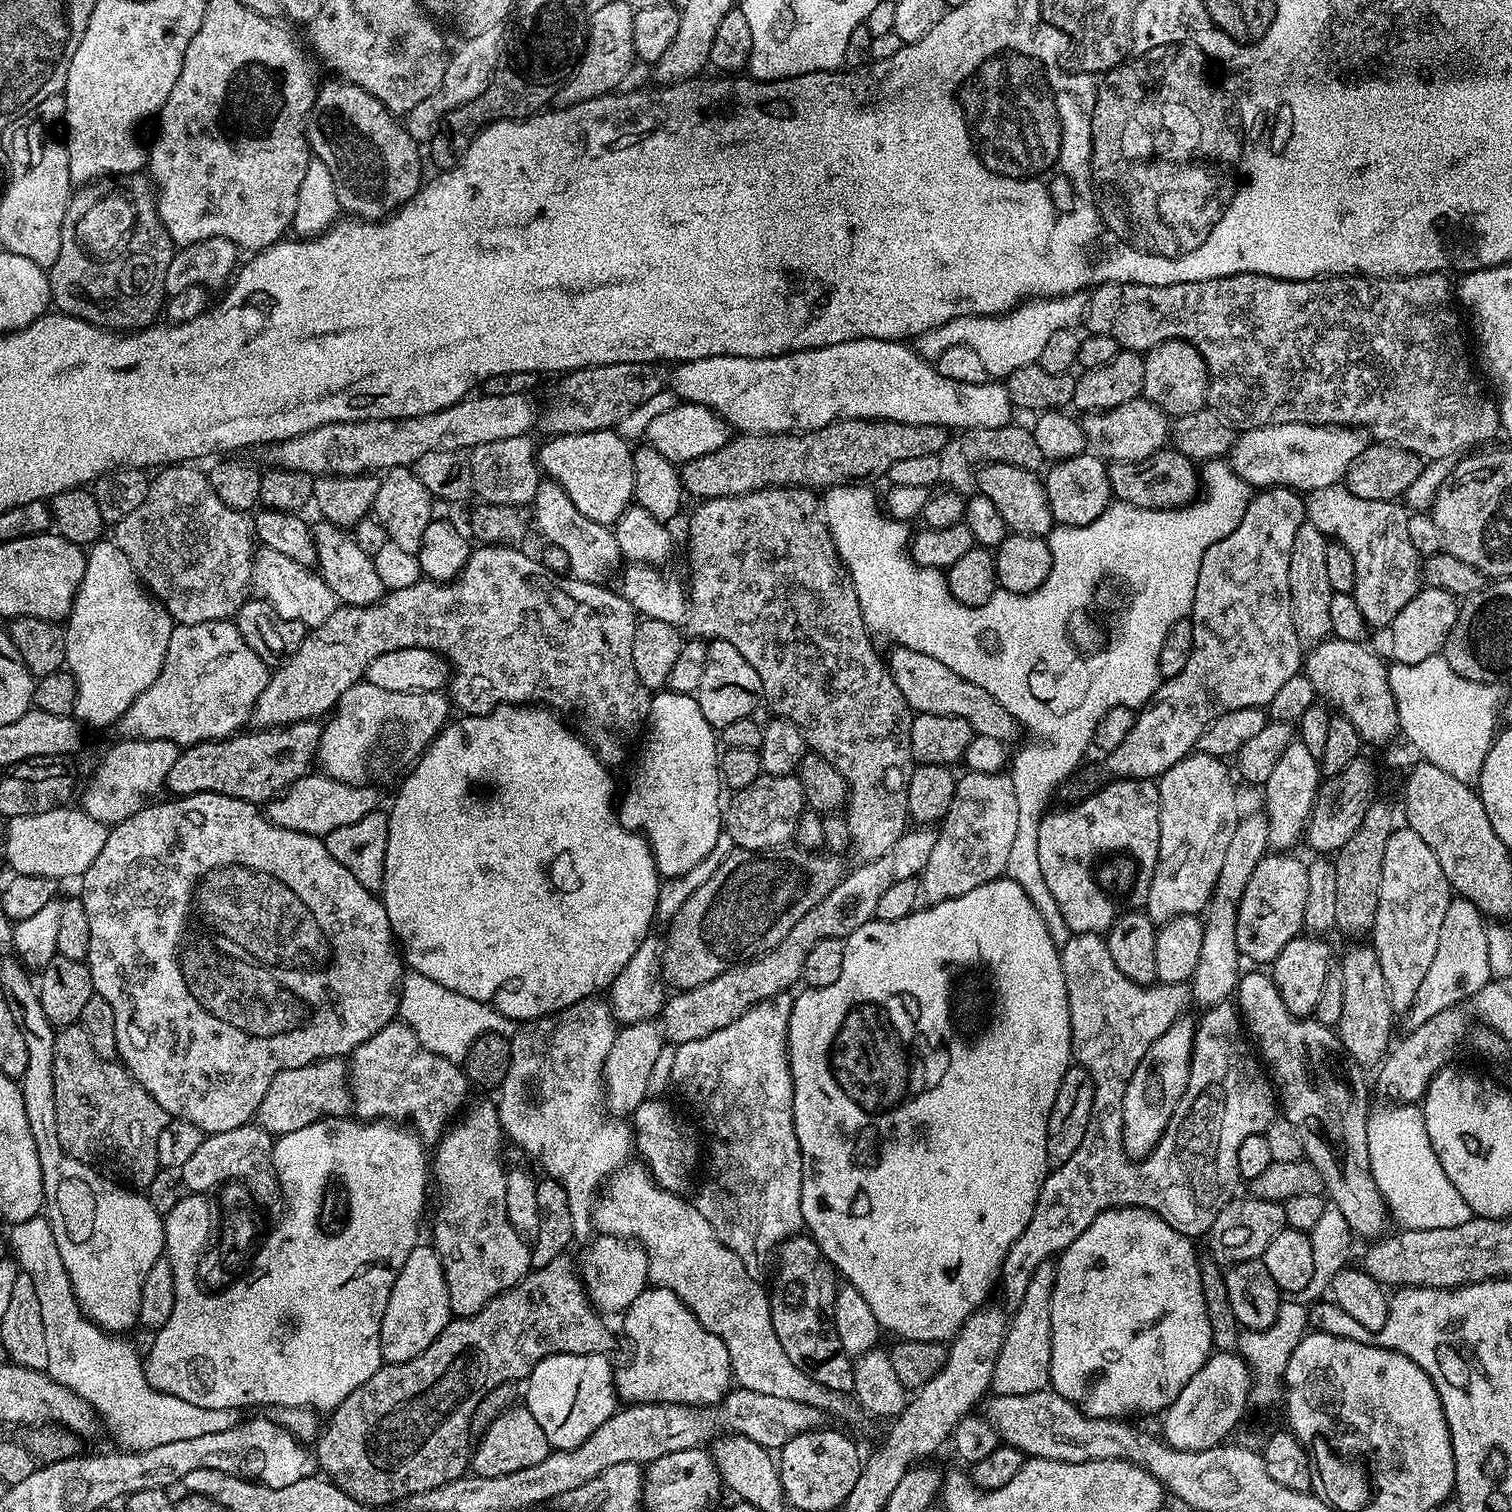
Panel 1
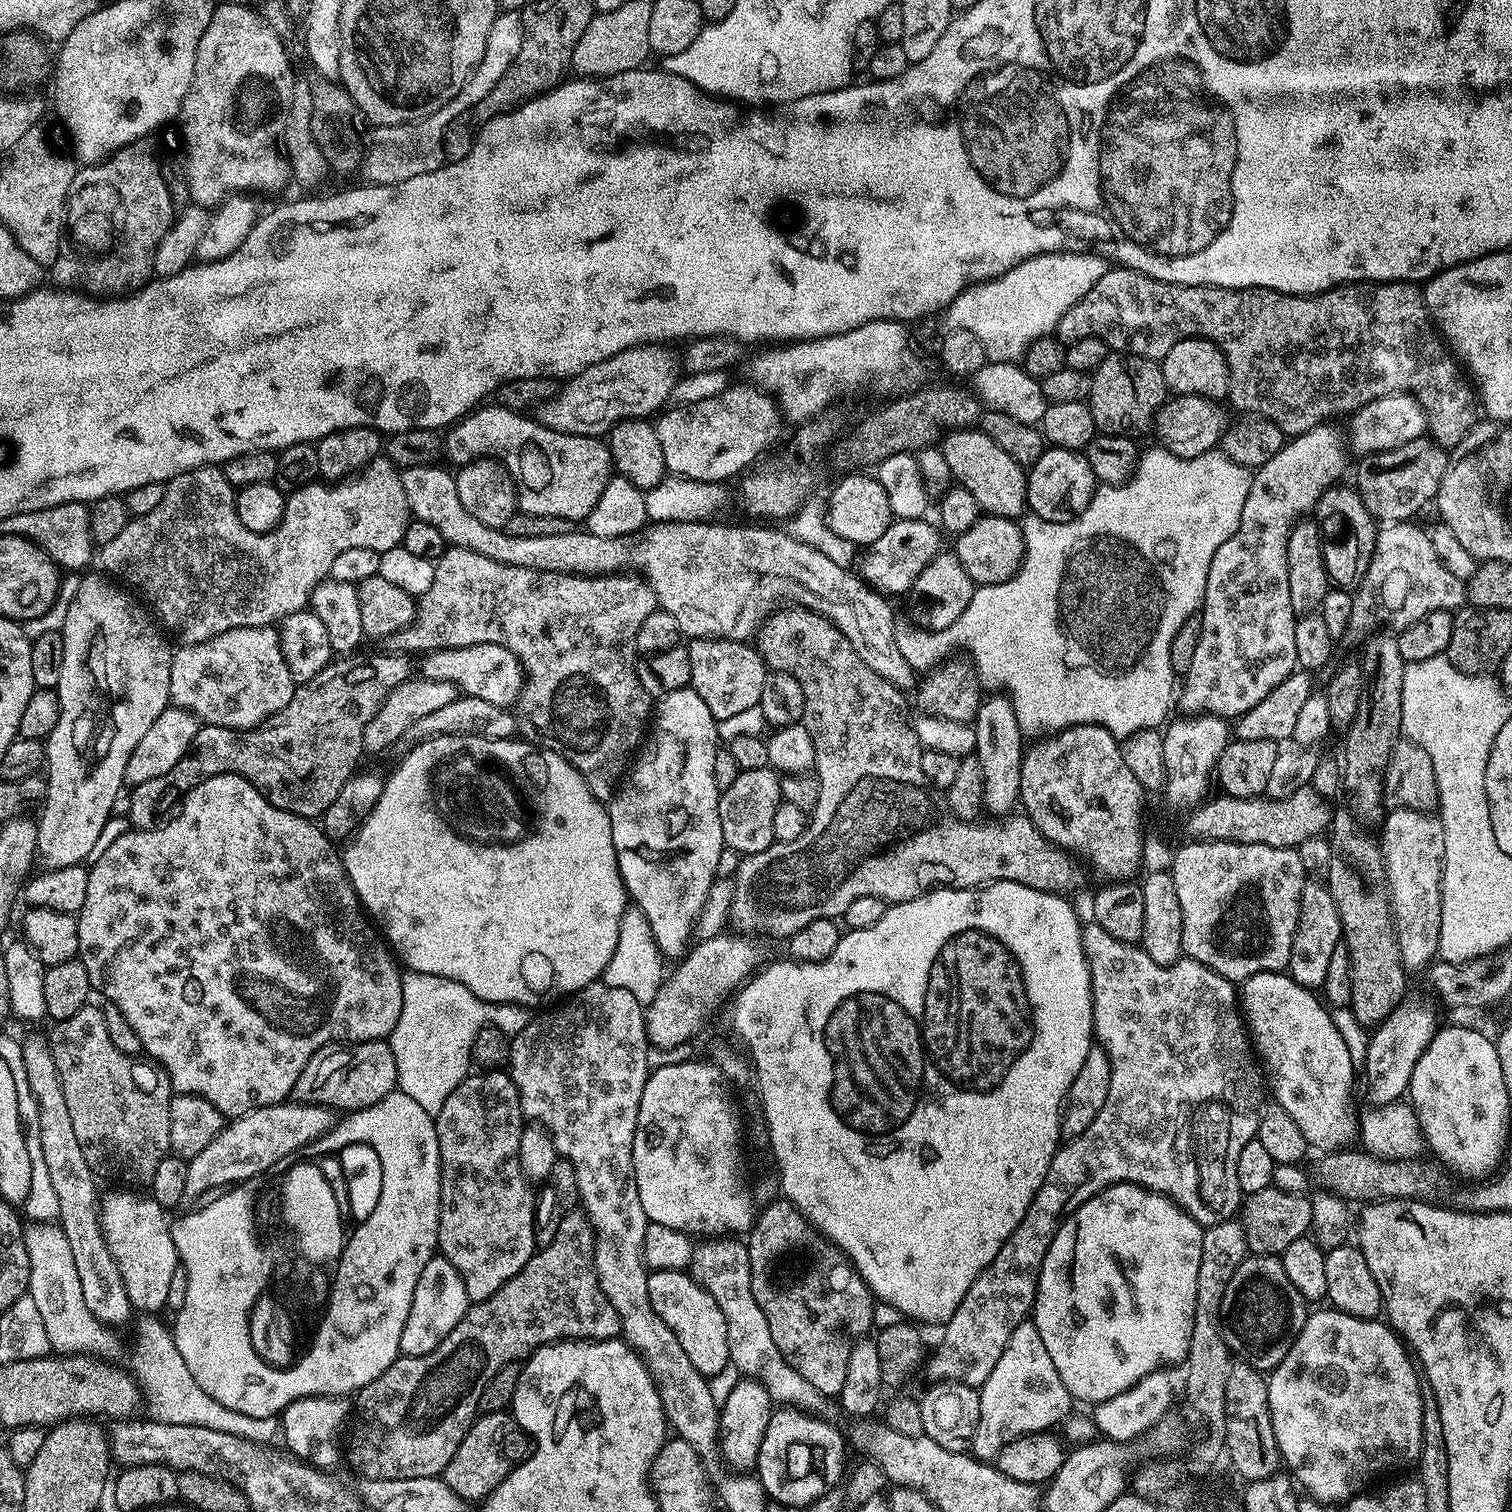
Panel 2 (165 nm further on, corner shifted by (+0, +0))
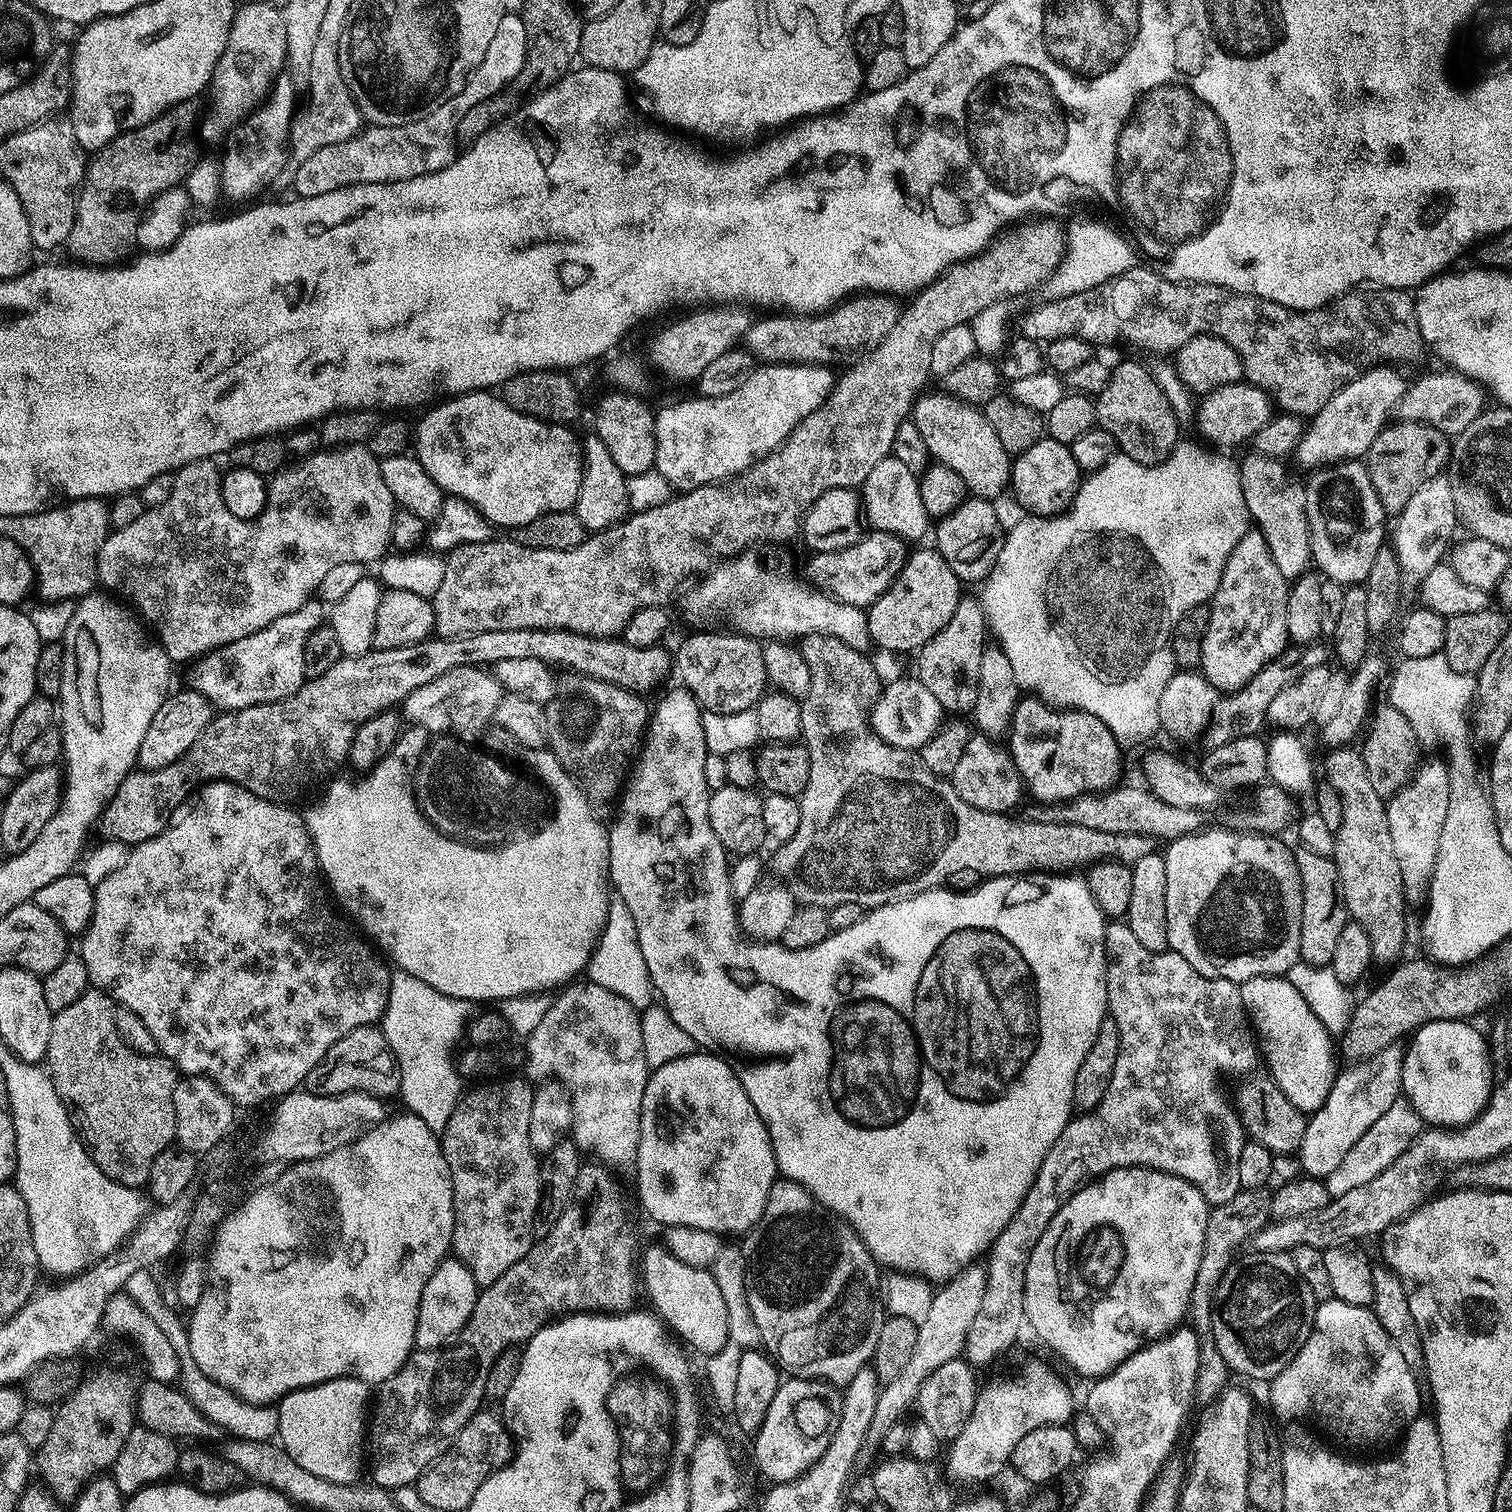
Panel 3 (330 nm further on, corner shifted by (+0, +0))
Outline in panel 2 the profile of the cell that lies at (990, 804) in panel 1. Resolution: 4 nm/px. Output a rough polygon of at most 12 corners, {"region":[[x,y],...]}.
{"region":[[981,699],[975,757],[983,807],[1004,818],[1020,799],[1026,737],[1012,701]]}

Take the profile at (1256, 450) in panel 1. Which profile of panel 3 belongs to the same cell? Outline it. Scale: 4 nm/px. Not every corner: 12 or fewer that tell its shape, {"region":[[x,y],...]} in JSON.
{"region":[[1455,370],[1407,387],[1399,415],[1456,437],[1486,407]]}

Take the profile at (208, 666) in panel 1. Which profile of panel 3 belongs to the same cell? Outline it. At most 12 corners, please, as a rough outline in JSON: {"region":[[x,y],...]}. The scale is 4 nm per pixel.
{"region":[[313,598],[208,653],[195,691],[229,712],[285,700],[325,620]]}

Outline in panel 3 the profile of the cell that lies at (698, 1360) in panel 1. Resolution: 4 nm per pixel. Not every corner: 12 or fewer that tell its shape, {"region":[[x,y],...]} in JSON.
{"region":[[643,1249],[651,1307],[693,1353],[729,1340],[709,1269]]}

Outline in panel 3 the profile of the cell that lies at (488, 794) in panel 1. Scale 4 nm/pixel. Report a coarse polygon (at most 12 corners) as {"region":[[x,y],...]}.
{"region":[[405,727],[306,812],[334,900],[452,1000],[544,994],[587,969],[608,828],[560,796],[512,852],[428,832]]}

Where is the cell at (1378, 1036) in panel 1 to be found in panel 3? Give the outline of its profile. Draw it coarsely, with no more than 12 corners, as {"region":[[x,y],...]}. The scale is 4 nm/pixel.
{"region":[[1355,747],[1327,749],[1342,802],[1332,861],[1373,961],[1404,944],[1385,797]]}

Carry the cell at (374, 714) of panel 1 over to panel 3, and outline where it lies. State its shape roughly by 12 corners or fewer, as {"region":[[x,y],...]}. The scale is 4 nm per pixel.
{"region":[[458,666],[404,699],[430,734],[476,740],[506,689],[491,671]]}

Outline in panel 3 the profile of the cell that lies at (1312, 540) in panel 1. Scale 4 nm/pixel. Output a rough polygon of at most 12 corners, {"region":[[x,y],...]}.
{"region":[[1257,451],[1238,464],[1242,498],[1278,574],[1309,571],[1304,484]]}

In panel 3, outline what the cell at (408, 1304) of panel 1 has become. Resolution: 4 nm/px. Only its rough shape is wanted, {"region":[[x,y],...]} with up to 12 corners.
{"region":[[455,1256],[423,1287],[417,1347],[451,1343],[473,1313],[479,1289]]}

